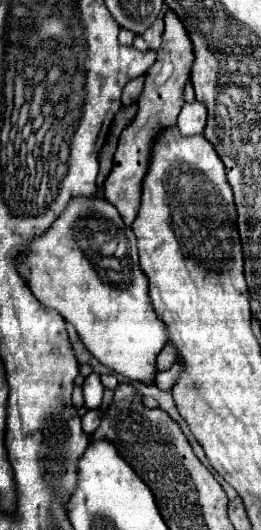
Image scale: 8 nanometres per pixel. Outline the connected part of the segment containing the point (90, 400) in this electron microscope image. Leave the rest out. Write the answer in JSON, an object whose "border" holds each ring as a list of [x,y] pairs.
{"border":[[[90,374],[84,382],[84,404],[88,408],[98,408],[102,404],[102,394],[104,394],[104,386],[100,382],[100,374]]]}

